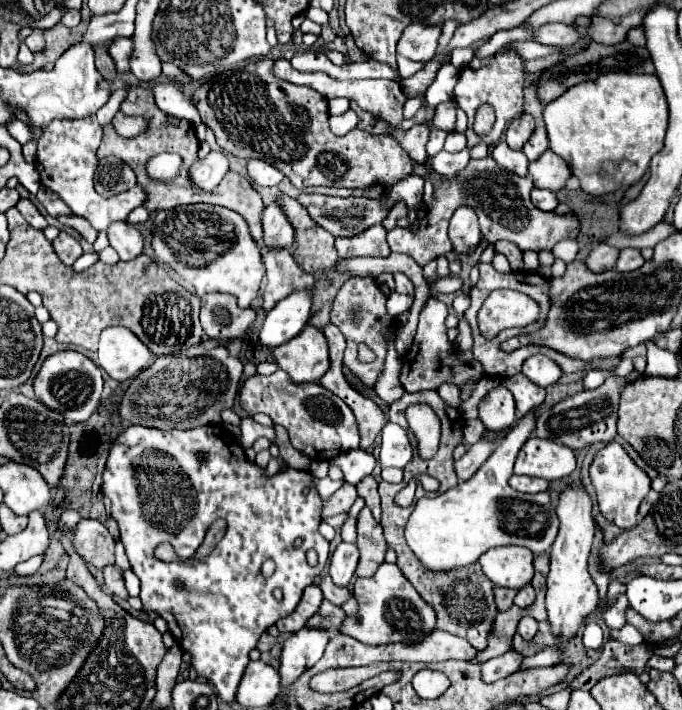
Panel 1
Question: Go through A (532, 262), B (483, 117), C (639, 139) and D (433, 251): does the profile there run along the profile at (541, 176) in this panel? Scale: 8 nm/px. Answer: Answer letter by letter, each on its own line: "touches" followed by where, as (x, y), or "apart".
A: apart
B: apart
C: touches (562, 159)
D: touches (531, 180)

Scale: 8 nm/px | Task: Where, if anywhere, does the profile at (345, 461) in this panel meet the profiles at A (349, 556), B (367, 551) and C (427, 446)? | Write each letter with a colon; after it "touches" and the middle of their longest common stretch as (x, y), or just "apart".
A: apart
B: apart
C: apart

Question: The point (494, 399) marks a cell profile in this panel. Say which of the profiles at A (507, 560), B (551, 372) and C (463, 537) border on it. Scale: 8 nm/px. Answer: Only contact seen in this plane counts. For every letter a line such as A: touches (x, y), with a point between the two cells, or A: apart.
A: apart
B: apart
C: touches (513, 424)

